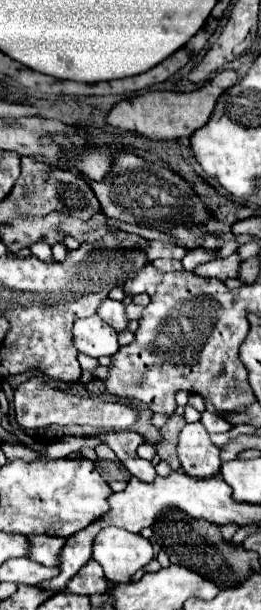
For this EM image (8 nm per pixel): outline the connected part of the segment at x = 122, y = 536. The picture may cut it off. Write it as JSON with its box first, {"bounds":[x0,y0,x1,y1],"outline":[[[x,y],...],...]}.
{"bounds":[93,527,153,583],"outline":[[[107,527],[93,541],[93,559],[103,567],[107,581],[131,583],[131,577],[153,559],[153,547],[137,533]]]}

